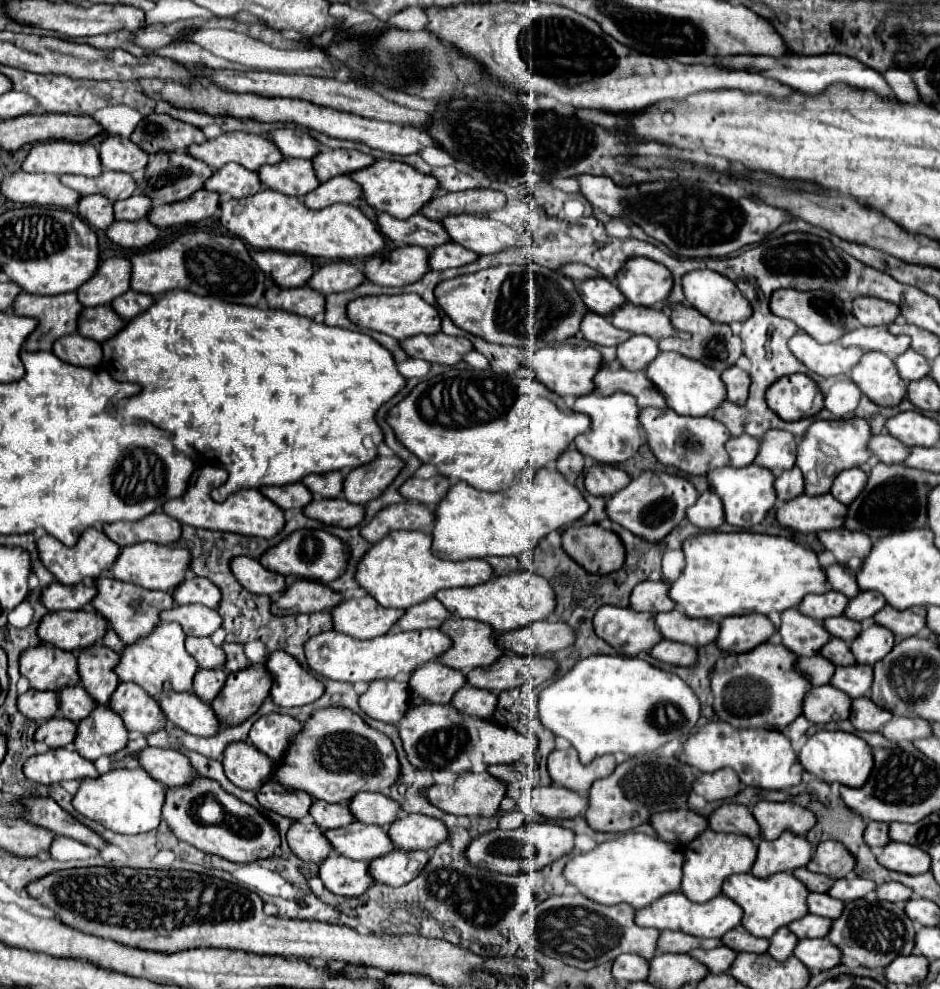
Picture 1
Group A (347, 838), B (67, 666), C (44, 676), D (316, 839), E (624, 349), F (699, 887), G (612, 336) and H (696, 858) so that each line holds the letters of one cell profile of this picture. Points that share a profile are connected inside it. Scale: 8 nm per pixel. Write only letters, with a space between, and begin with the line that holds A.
A
B C
D
E
F H
G

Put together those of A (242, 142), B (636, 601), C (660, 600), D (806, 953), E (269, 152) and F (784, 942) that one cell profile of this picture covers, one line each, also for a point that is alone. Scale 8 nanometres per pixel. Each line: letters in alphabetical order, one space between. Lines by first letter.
A E
B C
D
F

